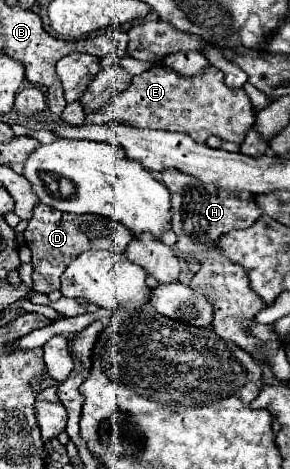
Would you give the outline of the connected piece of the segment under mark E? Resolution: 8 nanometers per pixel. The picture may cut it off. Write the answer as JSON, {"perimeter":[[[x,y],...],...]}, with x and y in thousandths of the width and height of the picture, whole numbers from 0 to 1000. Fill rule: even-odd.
{"perimeter":[[[572,139],[524,143],[483,160],[462,160],[441,194],[407,198],[366,232],[297,245],[297,262],[386,262],[434,258],[455,271],[497,275],[566,275],[628,279],[655,288],[676,305],[703,305],[724,288],[800,301],[814,309],[841,305],[848,279],[883,258],[869,224],[841,190],[786,190],[772,181],[772,156],[745,143],[717,143],[710,156],[676,164],[621,164]]]}

